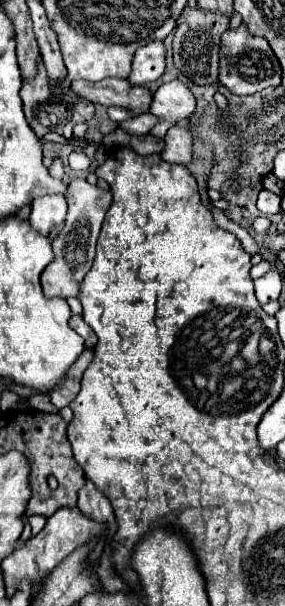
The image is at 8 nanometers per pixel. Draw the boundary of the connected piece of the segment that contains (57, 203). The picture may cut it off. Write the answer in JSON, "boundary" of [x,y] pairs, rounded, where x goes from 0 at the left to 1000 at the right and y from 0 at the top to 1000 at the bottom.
{"boundary":[[[154,322],[154,325],[126,325],[126,332],[112,332],[112,351],[105,351],[105,375],[119,381],[133,381],[140,388],[168,391],[168,384],[196,375],[218,371],[232,358],[232,328],[225,322]]]}

